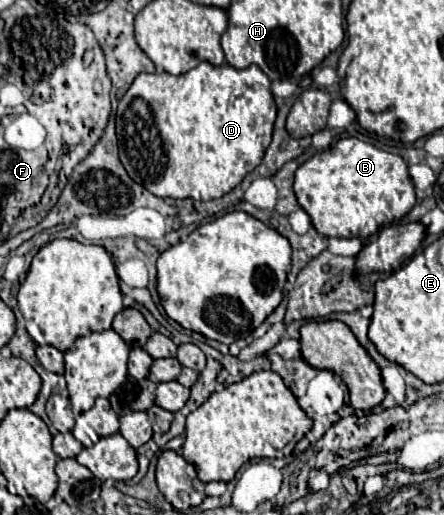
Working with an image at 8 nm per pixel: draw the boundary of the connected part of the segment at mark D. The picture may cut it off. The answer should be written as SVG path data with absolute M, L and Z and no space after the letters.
M201 63L177 77L169 73L141 73L119 101L119 159L129 177L157 197L191 197L197 201L219 199L259 165L271 143L275 115L277 107L271 95L271 81L257 65L237 71L227 63L219 67Z

